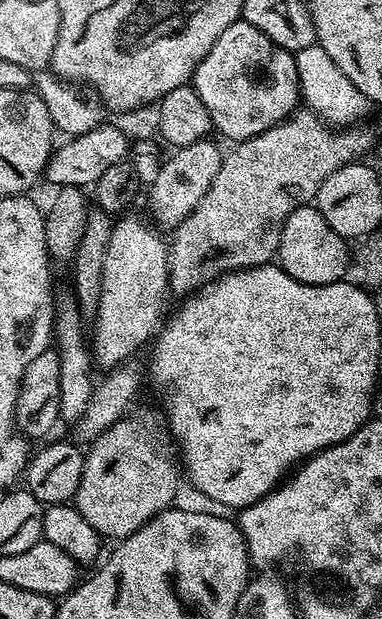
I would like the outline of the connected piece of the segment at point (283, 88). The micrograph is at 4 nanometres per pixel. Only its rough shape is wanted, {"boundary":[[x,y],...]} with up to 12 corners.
{"boundary":[[228,25],[192,86],[229,141],[300,107],[297,61]]}

